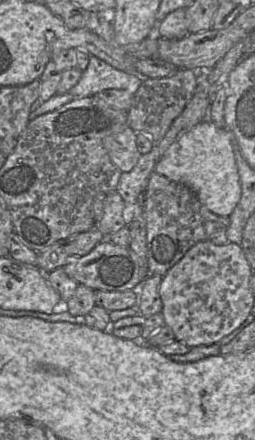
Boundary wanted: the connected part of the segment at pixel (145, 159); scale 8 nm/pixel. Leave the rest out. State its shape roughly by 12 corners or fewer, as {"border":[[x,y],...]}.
{"border":[[154,145],[131,171],[122,172],[116,189],[124,201],[126,226],[143,198],[161,157]]}

